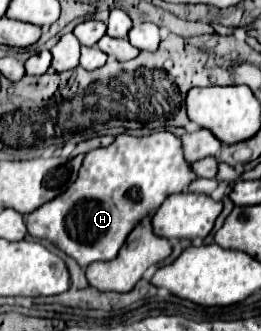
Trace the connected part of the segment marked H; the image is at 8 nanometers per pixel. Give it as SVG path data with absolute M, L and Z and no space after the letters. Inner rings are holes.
M167 130L142 138L120 134L106 146L84 156L82 170L70 190L26 214L30 236L56 244L64 254L74 258L82 268L98 260L116 258L126 236L170 194L182 192L198 176L182 156L180 138Z

